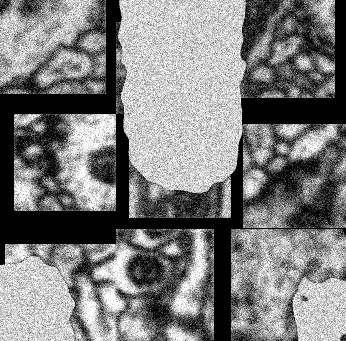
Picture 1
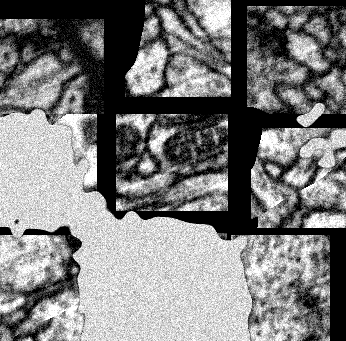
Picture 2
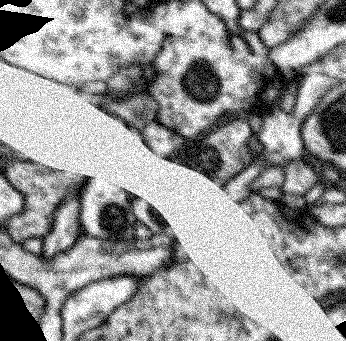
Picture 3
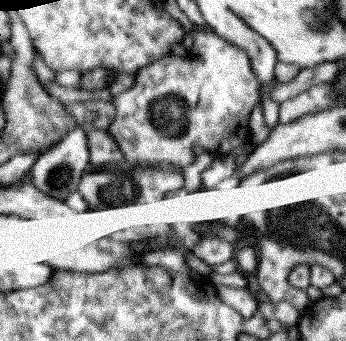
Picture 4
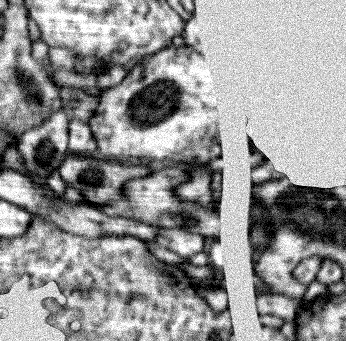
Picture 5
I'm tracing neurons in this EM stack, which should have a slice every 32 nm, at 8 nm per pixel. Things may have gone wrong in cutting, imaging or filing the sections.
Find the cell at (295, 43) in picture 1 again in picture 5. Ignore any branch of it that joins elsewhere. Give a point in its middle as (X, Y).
(307, 271)

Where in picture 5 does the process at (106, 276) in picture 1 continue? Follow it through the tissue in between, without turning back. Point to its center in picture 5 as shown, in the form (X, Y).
(81, 138)

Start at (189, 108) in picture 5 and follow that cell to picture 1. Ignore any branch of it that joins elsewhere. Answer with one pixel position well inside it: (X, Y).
(97, 143)

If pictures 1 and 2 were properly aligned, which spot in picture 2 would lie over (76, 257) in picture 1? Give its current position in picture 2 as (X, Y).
(0, 338)

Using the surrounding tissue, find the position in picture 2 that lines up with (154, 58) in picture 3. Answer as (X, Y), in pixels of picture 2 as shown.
(42, 299)

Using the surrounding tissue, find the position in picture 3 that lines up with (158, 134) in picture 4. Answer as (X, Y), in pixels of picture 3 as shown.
(203, 101)

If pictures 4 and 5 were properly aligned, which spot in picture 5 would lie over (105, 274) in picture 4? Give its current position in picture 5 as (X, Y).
(81, 236)

